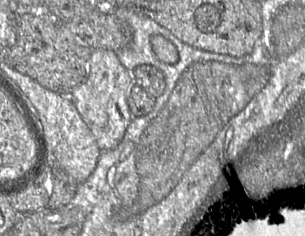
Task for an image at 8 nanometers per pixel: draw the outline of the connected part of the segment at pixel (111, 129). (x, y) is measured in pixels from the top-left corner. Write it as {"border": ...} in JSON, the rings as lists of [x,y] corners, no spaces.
{"border":[[[94,49],[86,79],[70,93],[71,101],[95,137],[101,151],[111,150],[119,145],[133,118],[128,105],[129,90],[133,83],[132,73],[120,63],[116,52]]]}

